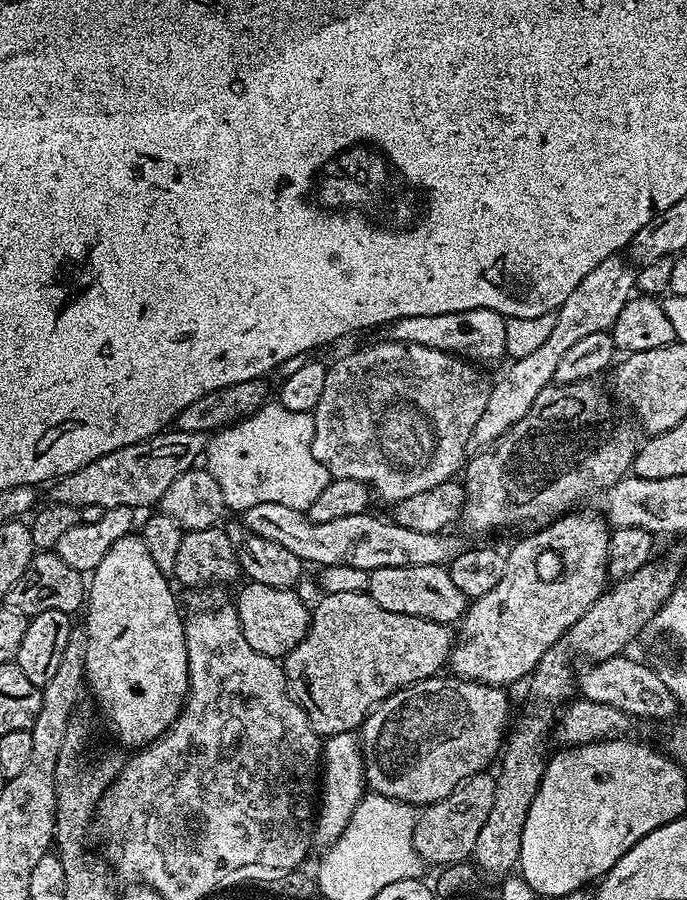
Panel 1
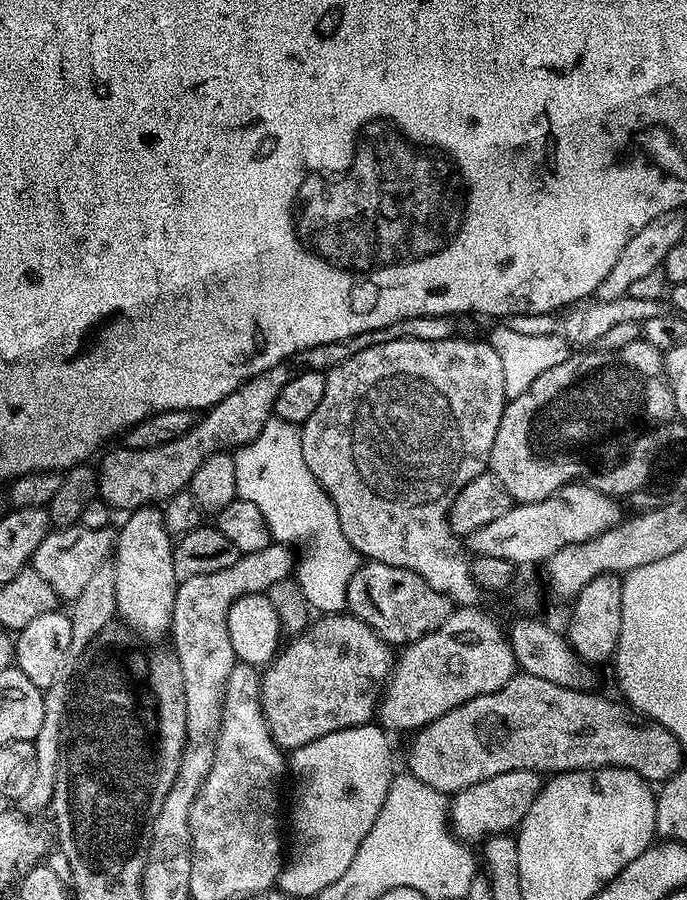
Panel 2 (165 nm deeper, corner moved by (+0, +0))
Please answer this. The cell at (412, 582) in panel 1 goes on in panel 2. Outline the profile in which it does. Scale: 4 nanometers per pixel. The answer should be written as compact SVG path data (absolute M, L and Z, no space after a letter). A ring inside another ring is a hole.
M374 560L361 563L350 578L347 611L366 622L390 646L407 646L440 628L454 611L454 604L418 573Z

